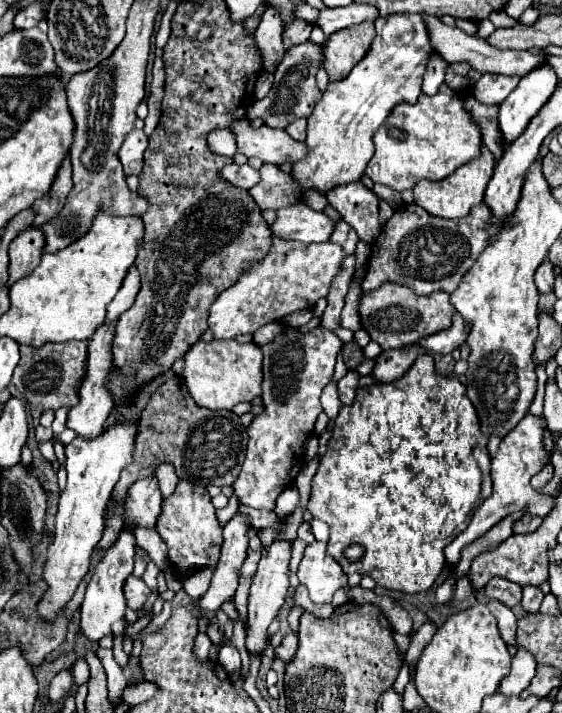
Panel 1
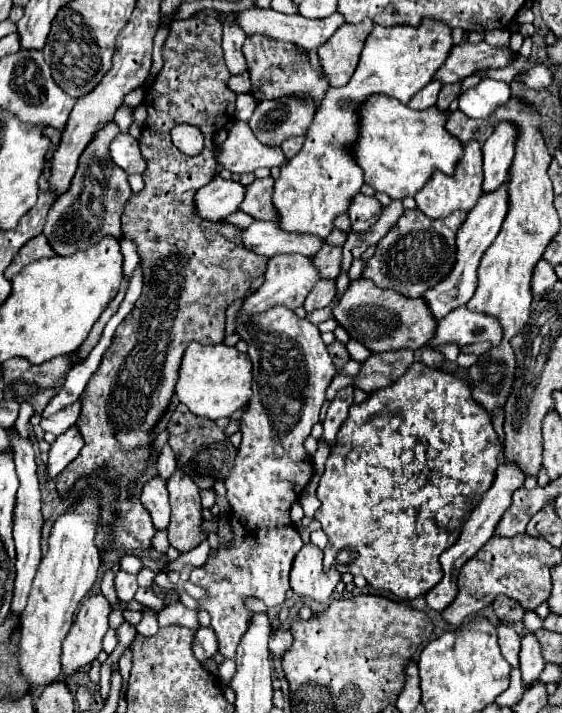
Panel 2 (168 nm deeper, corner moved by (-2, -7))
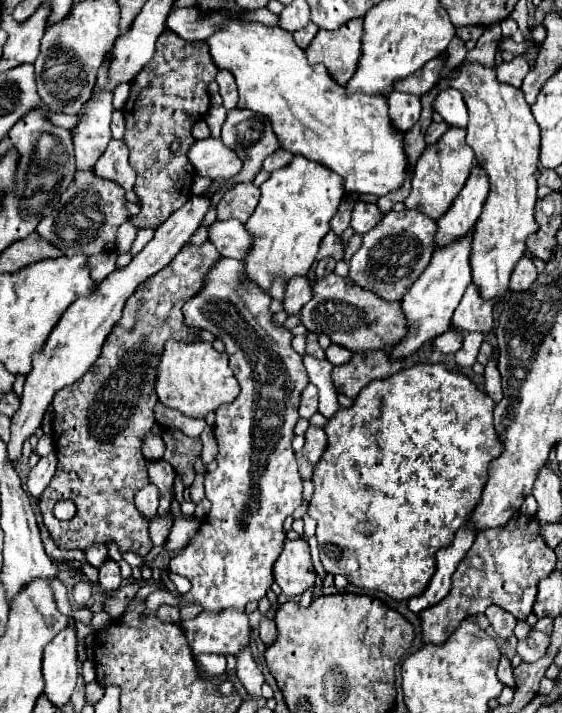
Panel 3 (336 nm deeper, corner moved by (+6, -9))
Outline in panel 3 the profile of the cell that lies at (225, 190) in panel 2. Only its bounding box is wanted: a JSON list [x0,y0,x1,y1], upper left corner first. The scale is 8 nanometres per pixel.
[6,195,210,465]

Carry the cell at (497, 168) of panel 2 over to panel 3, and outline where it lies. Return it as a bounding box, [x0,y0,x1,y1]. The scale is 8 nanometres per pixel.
[434,165,488,249]

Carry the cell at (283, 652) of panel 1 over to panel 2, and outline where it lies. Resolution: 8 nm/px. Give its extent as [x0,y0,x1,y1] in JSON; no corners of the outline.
[270,629,292,657]

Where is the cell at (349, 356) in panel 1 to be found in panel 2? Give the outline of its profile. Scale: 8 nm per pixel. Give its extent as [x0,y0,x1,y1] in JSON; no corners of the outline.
[328,341,350,369]

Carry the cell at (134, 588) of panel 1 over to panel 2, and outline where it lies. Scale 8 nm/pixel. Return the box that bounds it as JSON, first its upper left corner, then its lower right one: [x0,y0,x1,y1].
[114,571,138,603]

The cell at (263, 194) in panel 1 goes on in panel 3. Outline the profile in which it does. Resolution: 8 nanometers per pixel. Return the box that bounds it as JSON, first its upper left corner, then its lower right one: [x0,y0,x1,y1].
[216,183,260,223]

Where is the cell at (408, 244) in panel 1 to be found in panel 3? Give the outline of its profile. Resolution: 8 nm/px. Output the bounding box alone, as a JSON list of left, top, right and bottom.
[348,209,436,301]

